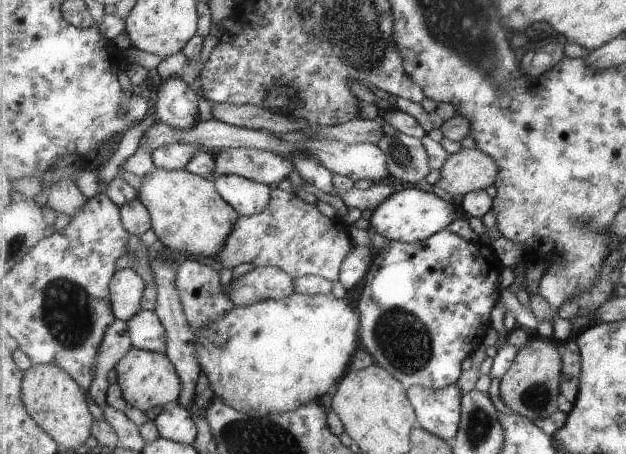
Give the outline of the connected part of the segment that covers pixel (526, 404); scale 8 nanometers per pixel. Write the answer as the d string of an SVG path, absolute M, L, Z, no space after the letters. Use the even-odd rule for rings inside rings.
M542 336L529 338L513 366L500 379L500 398L512 412L536 421L558 410L561 393L563 355L561 345Z

